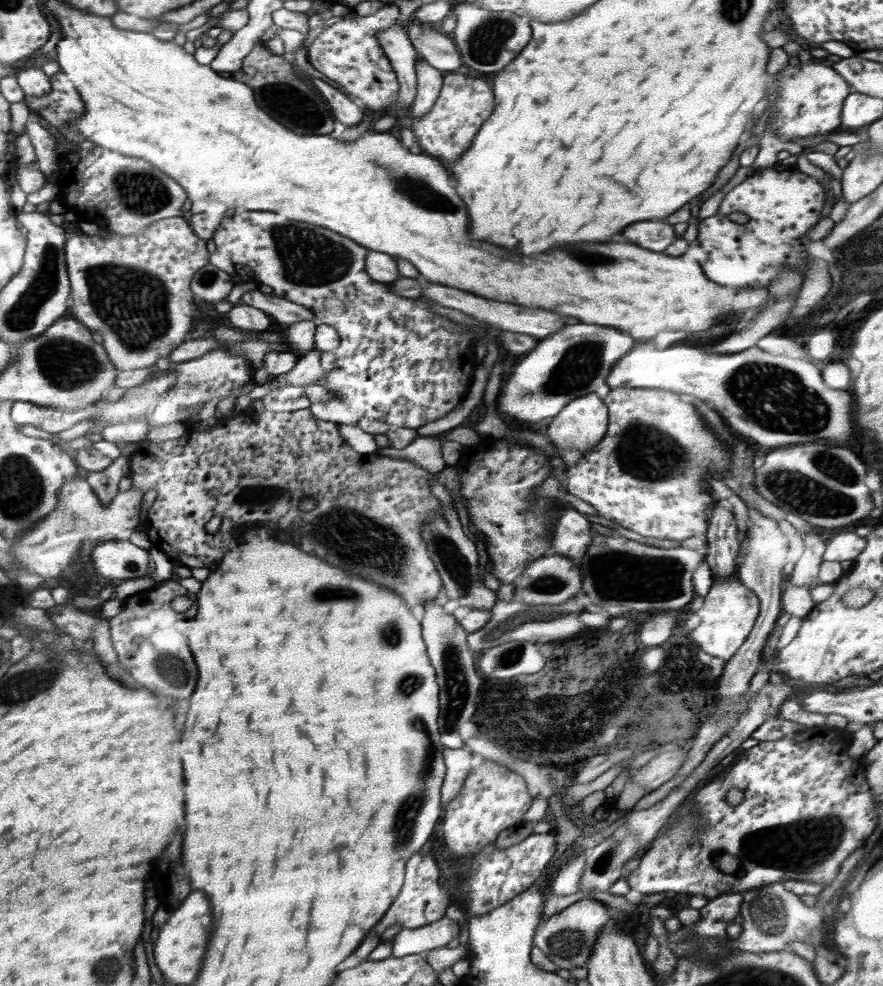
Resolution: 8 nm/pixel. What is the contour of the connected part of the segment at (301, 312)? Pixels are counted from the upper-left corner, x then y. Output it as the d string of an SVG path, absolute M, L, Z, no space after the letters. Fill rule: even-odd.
M259 289L244 292L240 303L244 303L258 310L263 310L273 321L291 325L300 322L302 319L318 321L312 310L301 304L290 302L286 298L280 298L276 295L267 295Z

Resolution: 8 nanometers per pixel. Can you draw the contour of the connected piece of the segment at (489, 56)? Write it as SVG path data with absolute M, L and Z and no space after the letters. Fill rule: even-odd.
M476 3L454 5L452 11L456 14L456 27L451 37L460 51L463 64L478 72L502 70L530 42L531 20L526 15L486 10Z

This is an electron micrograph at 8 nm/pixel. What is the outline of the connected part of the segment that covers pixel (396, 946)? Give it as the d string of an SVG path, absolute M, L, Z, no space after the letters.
M444 916L436 922L420 928L403 928L393 937L392 957L402 958L409 954L425 954L428 950L446 946L454 938L458 938L460 925L457 921Z

